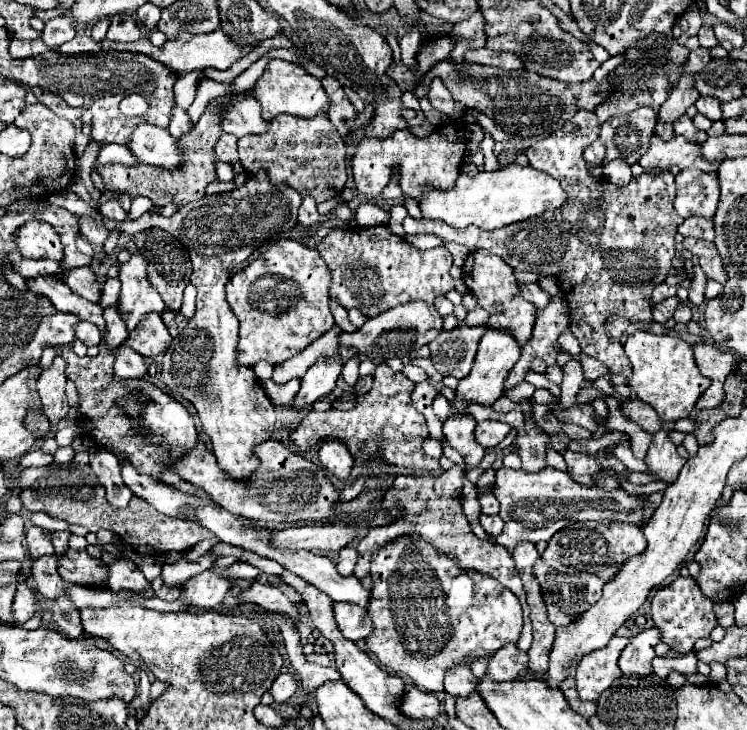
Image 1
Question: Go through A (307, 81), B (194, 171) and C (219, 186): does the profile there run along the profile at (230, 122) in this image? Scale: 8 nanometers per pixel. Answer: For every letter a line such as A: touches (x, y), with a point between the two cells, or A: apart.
A: touches (260, 108)
B: touches (217, 121)
C: apart

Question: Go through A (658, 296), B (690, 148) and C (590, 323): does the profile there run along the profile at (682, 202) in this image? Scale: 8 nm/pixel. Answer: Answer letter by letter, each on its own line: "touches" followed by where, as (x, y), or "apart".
A: apart
B: touches (699, 170)
C: touches (673, 200)

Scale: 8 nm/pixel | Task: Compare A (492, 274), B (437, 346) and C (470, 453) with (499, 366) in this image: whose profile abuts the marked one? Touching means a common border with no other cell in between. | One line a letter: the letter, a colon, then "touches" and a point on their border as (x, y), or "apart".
A: touches (508, 335)
B: touches (475, 355)
C: touches (458, 415)

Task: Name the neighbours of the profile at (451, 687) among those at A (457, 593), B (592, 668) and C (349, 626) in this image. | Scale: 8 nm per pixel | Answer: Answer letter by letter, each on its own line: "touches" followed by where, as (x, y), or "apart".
A: touches (449, 668)
B: apart
C: apart

